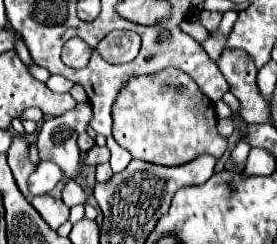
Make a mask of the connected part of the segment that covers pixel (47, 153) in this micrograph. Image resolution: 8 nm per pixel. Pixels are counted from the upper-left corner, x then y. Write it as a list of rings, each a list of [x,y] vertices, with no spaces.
[[[78,103],[61,117],[47,119],[37,135],[39,157],[55,161],[63,169],[65,179],[75,179],[75,175],[79,175],[81,153],[77,147],[77,135],[87,129],[91,118],[90,104]]]

